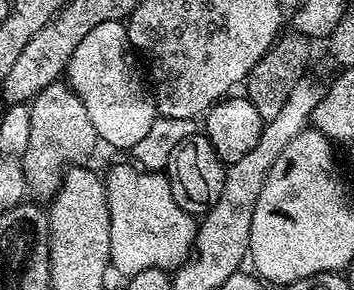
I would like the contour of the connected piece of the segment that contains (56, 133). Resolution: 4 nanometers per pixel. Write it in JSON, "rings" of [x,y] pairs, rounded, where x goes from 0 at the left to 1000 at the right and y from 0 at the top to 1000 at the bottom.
{"rings":[[[175,276],[127,300],[85,352],[82,507],[71,514],[65,600],[85,676],[141,686],[167,655],[178,600],[215,552],[212,528],[246,528],[274,500],[263,424],[240,383],[240,355],[201,297]]]}

